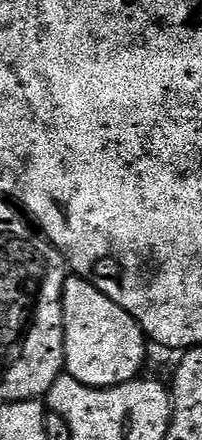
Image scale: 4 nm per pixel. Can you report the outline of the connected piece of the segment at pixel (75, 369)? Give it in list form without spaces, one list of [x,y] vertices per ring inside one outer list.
[[[68,276],[63,285],[63,363],[66,376],[87,385],[106,387],[134,381],[140,376],[139,368],[147,357],[148,338],[130,315],[113,299],[109,299],[88,278]]]

